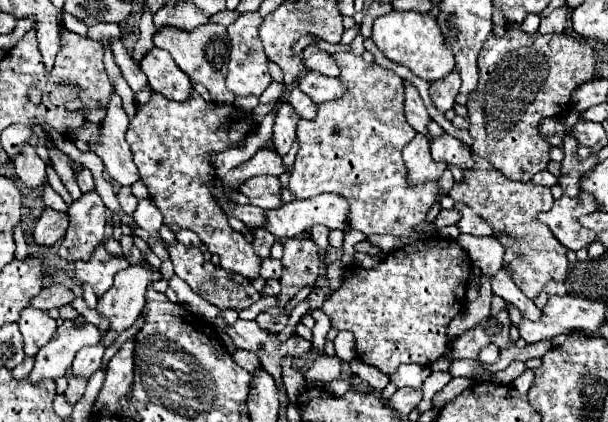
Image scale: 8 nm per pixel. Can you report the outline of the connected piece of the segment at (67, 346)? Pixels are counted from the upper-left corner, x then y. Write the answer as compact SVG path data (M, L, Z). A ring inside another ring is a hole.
M82 316L76 320L64 320L56 328L52 340L38 350L34 356L34 368L28 376L30 382L40 382L40 380L56 380L66 374L70 368L76 352L84 346L98 344L100 332L94 324L86 322Z

